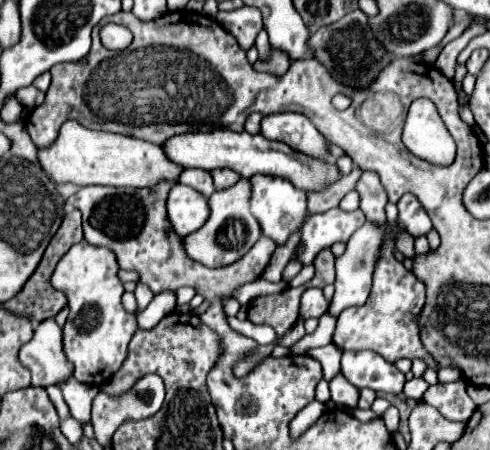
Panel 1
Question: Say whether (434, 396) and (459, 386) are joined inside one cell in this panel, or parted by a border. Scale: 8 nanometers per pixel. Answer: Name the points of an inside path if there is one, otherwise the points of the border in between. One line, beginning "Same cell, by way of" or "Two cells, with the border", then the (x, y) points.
Same cell, by way of (450, 391)

